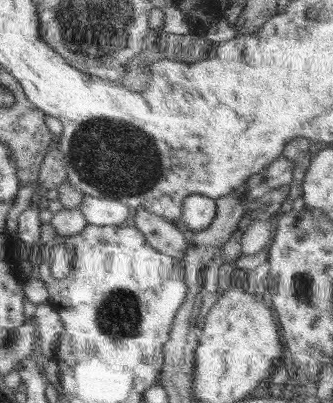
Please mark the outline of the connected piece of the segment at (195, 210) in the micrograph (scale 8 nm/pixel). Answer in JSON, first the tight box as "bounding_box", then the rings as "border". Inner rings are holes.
{"bounding_box":[181,194,216,234],"border":[[[200,194],[190,195],[182,201],[181,222],[188,234],[200,232],[212,223],[216,212],[214,199]]]}

